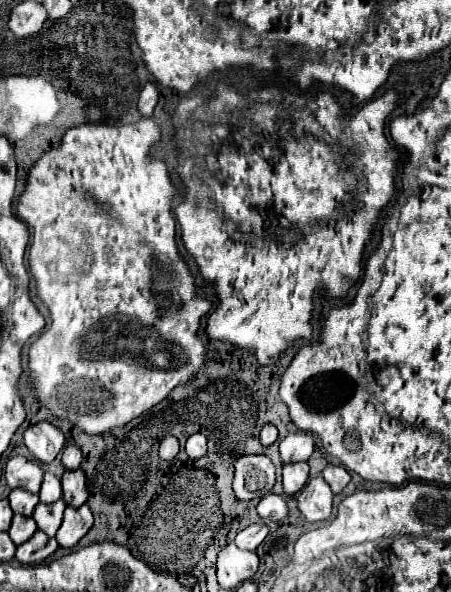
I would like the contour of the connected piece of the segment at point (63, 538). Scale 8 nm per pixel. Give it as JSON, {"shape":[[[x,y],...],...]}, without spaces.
{"shape":[[[88,504],[80,506],[80,508],[66,506],[64,522],[62,522],[60,530],[56,532],[58,544],[62,548],[74,548],[78,544],[78,540],[92,528],[92,524],[94,524],[94,516],[92,516]]]}

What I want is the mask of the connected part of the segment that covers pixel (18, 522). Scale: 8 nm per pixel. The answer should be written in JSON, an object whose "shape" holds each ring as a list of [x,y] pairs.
{"shape":[[[14,514],[14,520],[12,520],[12,526],[8,530],[12,542],[18,544],[24,544],[28,538],[32,538],[32,534],[38,530],[34,518],[24,518],[22,514]]]}

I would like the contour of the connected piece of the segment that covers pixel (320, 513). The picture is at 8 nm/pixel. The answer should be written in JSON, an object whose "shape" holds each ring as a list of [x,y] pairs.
{"shape":[[[322,476],[310,478],[298,492],[298,510],[308,522],[328,520],[332,514],[332,498],[334,492]]]}

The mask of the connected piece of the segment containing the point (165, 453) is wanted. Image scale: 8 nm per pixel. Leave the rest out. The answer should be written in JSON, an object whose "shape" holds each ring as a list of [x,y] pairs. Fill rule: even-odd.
{"shape":[[[168,436],[168,438],[164,438],[164,440],[160,442],[160,458],[162,458],[162,460],[174,460],[178,452],[180,452],[180,442],[178,442],[178,438]]]}

